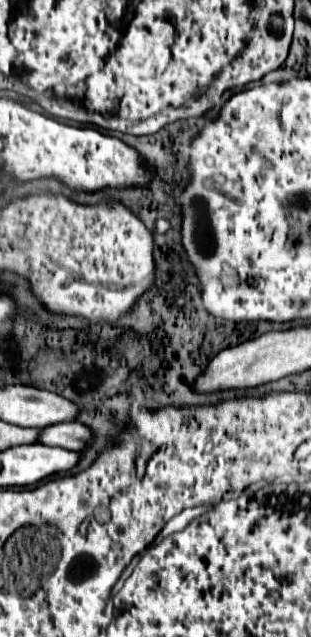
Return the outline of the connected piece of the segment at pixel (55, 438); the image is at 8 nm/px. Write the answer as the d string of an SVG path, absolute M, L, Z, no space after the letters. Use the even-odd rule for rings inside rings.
M63 422L41 430L41 442L47 446L59 446L65 450L85 450L93 442L93 432L81 422Z

